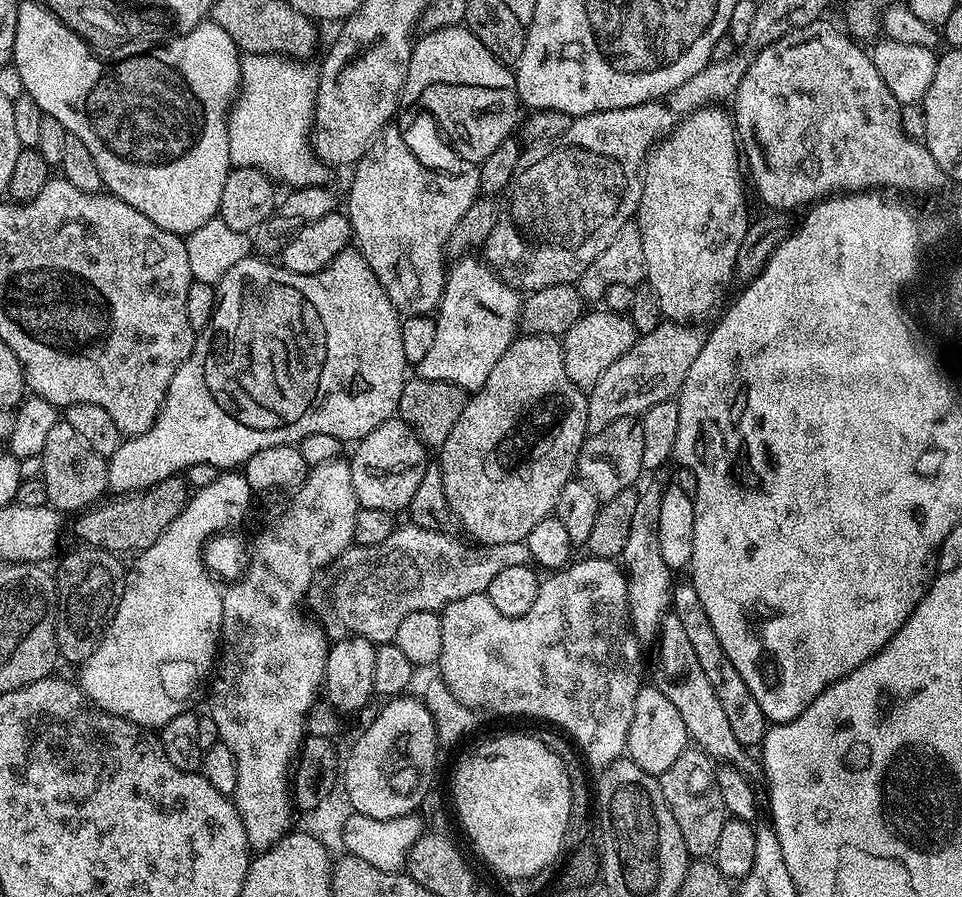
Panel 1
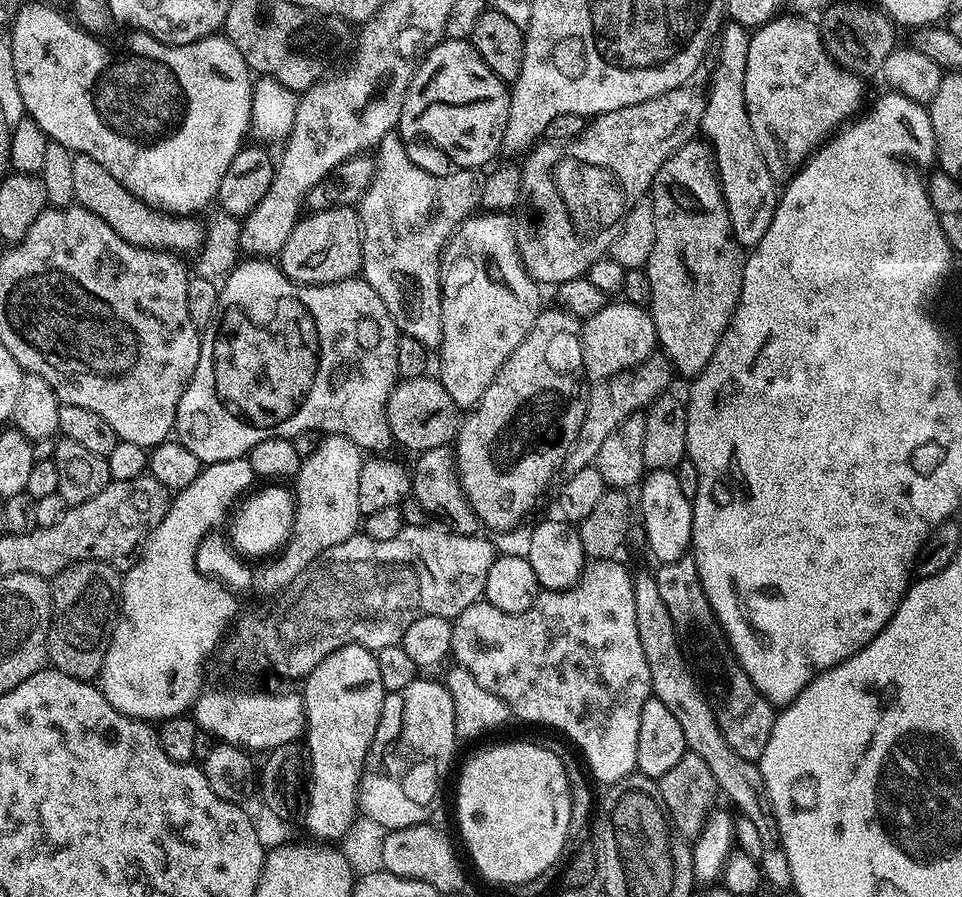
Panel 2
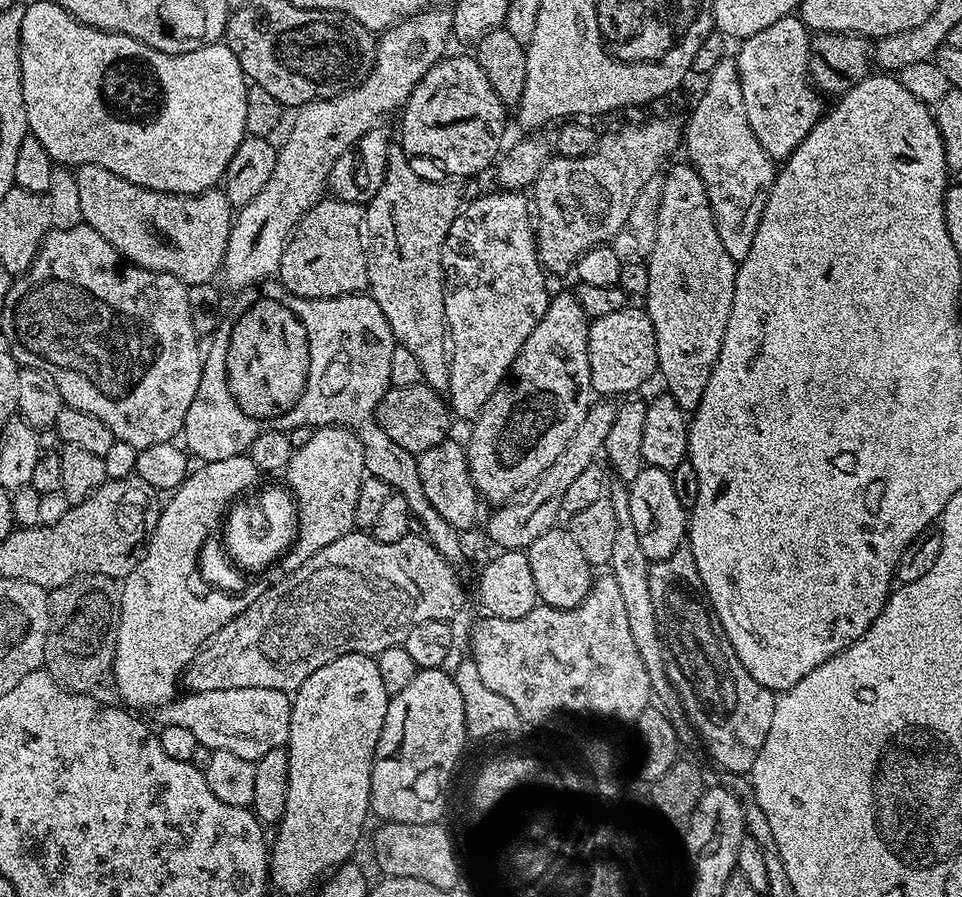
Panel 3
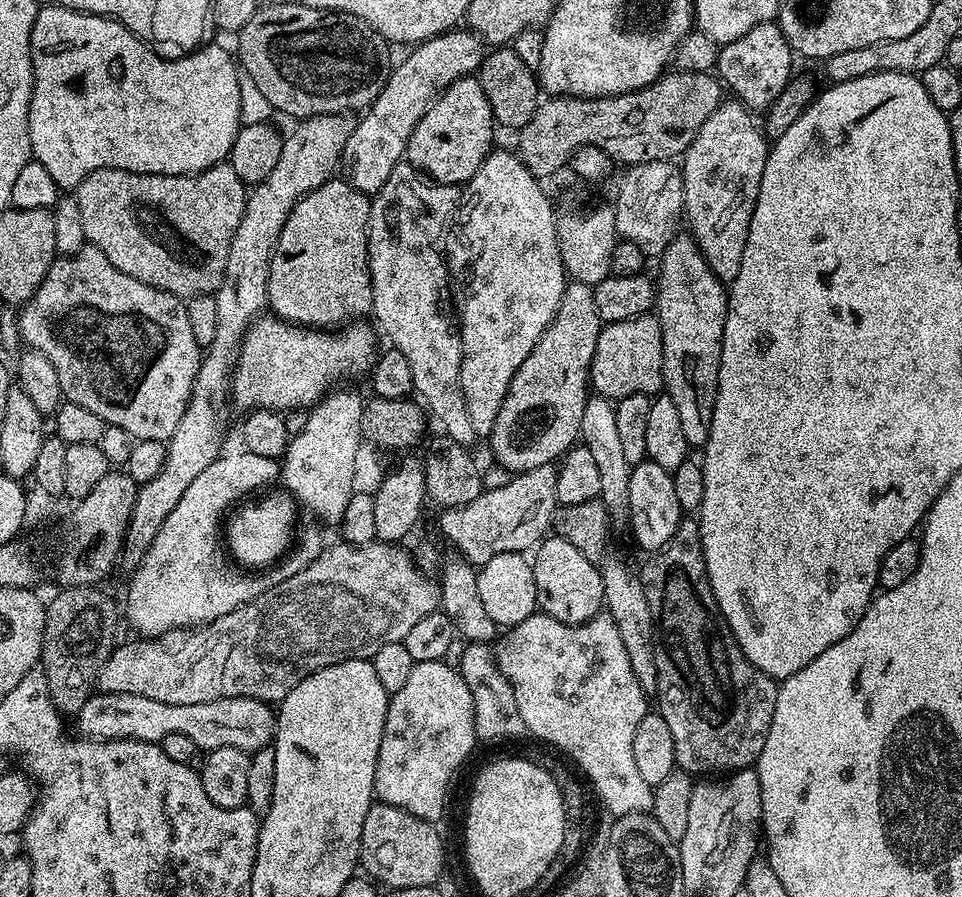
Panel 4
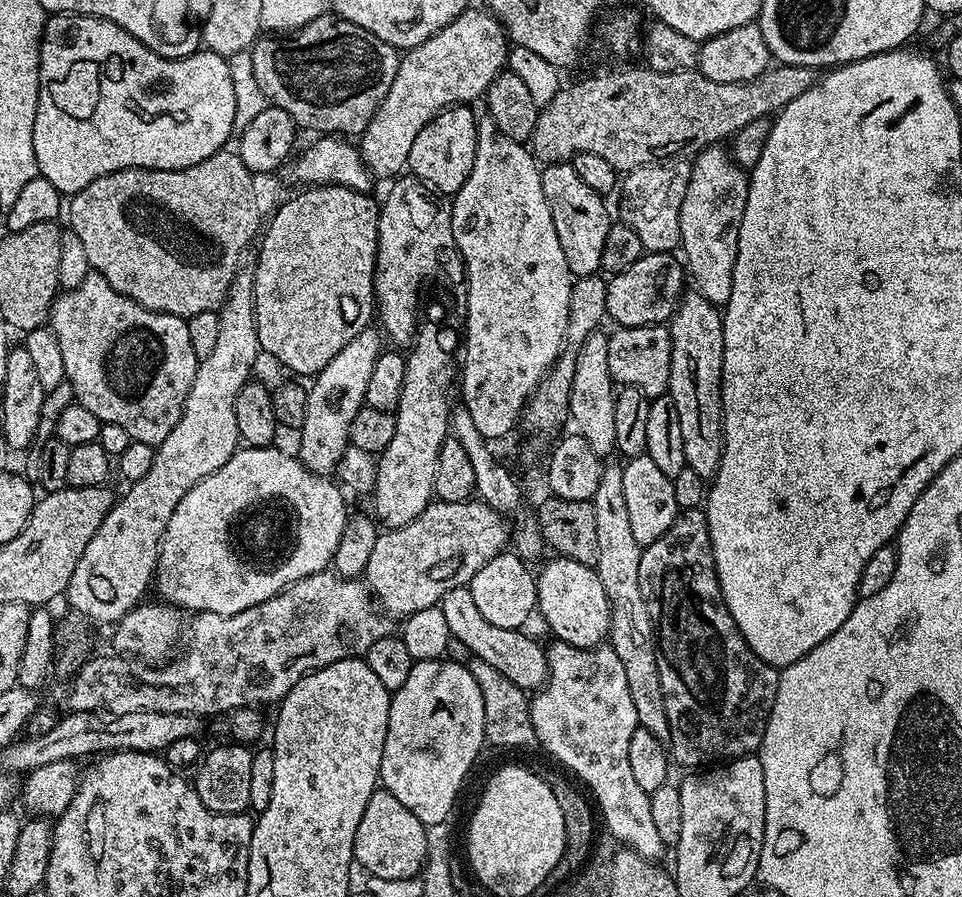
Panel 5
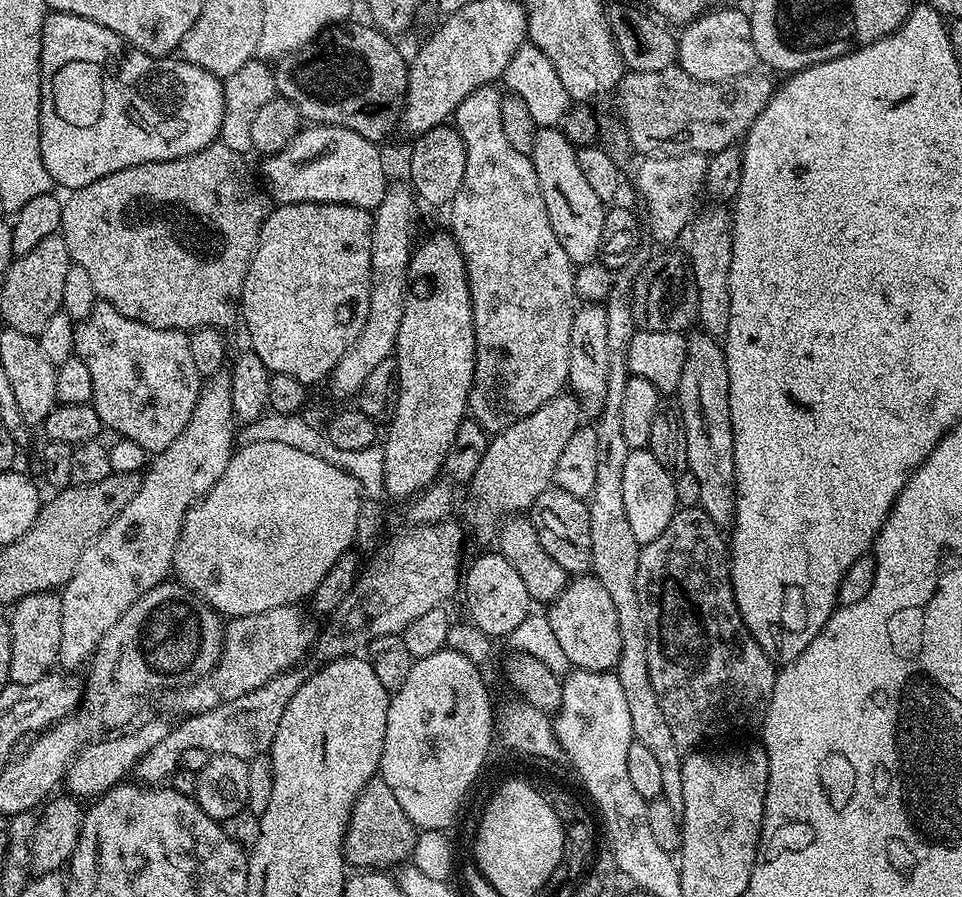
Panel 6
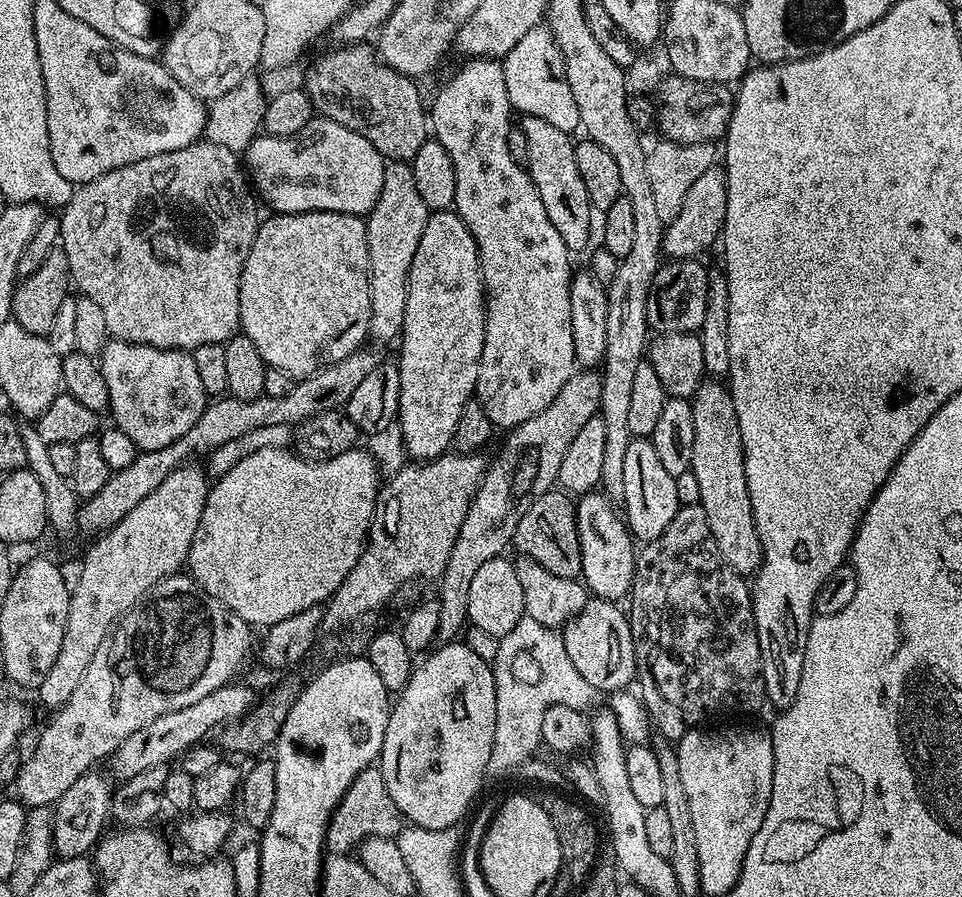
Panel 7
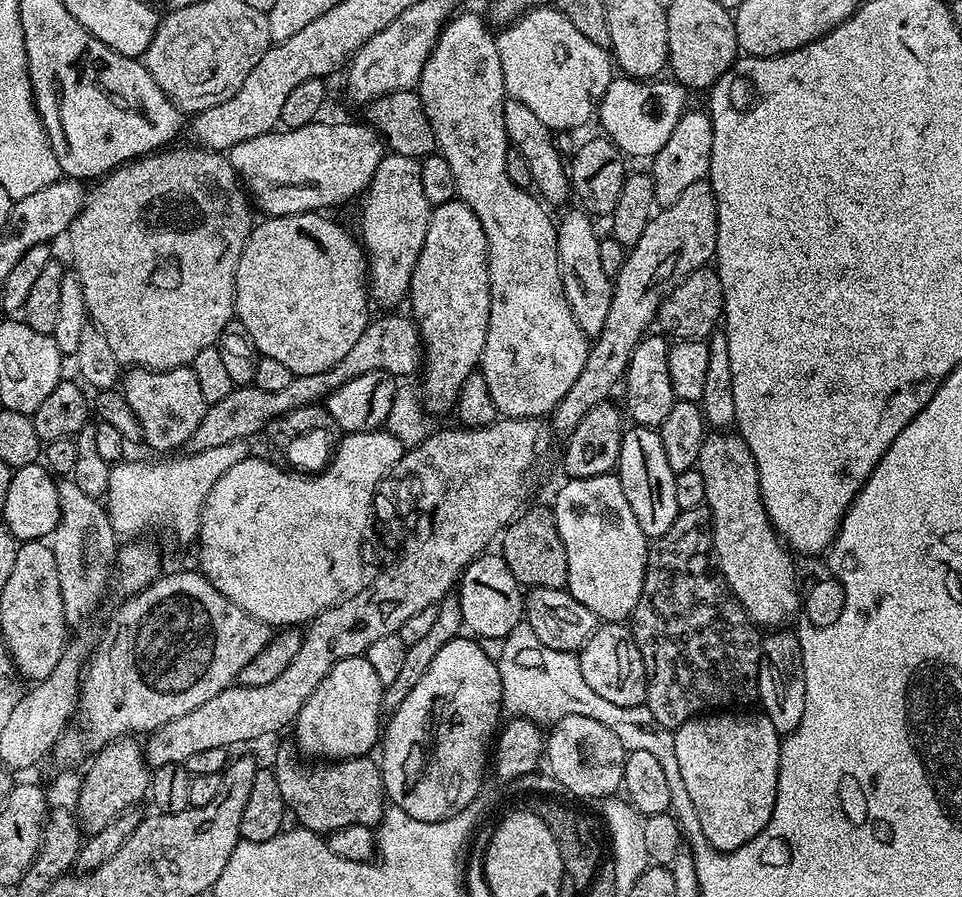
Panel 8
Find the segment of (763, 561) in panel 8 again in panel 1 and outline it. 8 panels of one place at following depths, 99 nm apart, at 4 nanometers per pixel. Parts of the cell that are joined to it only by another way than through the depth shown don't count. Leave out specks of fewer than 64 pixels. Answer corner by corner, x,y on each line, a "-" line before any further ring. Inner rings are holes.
723,107
700,108
685,116
652,149
642,169
640,204
634,219
642,234
642,254
646,254
644,275
654,294
658,294
661,317
674,324
695,325
695,320
704,320
721,307
720,299
727,294
732,276
737,275
738,250
748,233
750,215
744,206
744,186
736,169
738,137
733,117
720,108

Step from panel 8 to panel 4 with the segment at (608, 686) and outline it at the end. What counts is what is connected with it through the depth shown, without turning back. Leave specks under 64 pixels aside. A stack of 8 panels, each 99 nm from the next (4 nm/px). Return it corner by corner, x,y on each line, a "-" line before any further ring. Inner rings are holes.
552,534
544,538
531,557
536,583
536,602
539,611
558,618
558,622
584,624
590,618
601,615
604,608
604,587
600,568
585,558
566,538

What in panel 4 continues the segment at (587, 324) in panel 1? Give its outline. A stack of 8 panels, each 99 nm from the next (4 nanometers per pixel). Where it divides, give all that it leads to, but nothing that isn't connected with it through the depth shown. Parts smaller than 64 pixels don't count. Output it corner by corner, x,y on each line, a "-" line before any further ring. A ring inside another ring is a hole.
654,314
626,318
622,322
604,324
598,334
598,346
594,346
590,384
599,395
615,402
630,394
656,394
664,387
664,359
662,358
662,326

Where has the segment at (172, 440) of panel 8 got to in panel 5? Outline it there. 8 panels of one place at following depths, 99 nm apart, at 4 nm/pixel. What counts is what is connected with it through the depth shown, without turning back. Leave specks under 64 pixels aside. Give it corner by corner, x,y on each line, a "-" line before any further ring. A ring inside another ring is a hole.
89,271
88,276
82,278
82,283
77,288
61,291
57,295
55,302
52,304
52,310
48,313
47,323
51,327
54,338
58,338
58,347
62,350
64,379
73,388
75,403
86,406
86,410
90,410
96,415
101,424
122,426
122,430
126,430
129,441
151,444
153,446
161,444
166,438
166,434
170,434
170,430
174,430
174,425
177,424
178,418
182,418
186,394
190,394
190,386
196,377
198,361
194,354
194,346
190,346
190,330
188,329
187,319
182,316
175,316
174,314
150,310
146,306
134,302
130,297
116,292
114,286
110,286
110,282
106,282
106,278
102,278
102,274

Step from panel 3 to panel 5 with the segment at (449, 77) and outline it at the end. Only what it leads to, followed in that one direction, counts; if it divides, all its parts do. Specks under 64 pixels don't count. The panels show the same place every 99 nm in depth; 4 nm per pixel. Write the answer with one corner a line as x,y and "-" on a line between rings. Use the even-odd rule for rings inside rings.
457,106
439,112
426,126
422,126
422,130
418,130
414,146
410,146
407,171
437,193
455,194
462,182
470,178
470,170
474,170
478,116
477,113
472,113
472,110
468,106

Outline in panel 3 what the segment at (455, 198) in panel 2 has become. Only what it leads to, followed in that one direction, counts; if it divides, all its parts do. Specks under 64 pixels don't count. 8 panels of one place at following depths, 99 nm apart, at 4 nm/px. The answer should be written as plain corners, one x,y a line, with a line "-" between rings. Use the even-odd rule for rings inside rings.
399,146
388,149
388,169
384,175
378,194
368,201
364,208
364,227
366,251
368,253
368,288
374,302
386,314
390,330
397,344
406,346
414,353
414,358
422,365
424,383
436,392
447,393
450,386
449,349
446,347
448,326
444,322
444,267
440,261
444,255
444,239
460,209
466,203
464,196
465,181
453,179
452,184
443,184
440,180
427,180
412,169
413,161
407,152

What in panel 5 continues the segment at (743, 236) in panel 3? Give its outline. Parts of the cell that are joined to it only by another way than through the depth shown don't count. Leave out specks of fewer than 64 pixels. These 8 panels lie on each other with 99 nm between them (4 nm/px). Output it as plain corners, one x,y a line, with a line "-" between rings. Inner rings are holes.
727,147
704,148
694,157
686,198
682,202
680,248
691,283
693,280
695,291
717,306
728,304
734,290
738,230
746,214
749,179
749,173
733,160

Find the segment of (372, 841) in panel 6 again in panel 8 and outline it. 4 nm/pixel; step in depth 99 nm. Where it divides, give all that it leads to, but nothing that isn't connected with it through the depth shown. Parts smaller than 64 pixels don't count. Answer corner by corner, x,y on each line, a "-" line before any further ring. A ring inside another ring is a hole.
291,743
276,752
274,771
278,790
282,790
284,807
296,815
295,823
312,832
330,834
342,826
361,824
367,828
379,825
384,819
386,793
379,763
371,755
355,756
339,762
316,762
311,768

